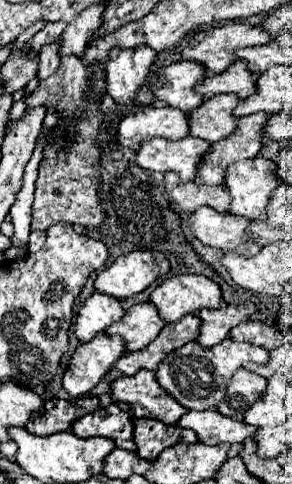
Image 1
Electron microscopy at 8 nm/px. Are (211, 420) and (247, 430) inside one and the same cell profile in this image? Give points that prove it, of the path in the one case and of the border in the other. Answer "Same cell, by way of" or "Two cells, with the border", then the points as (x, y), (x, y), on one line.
Same cell, by way of (230, 425)

